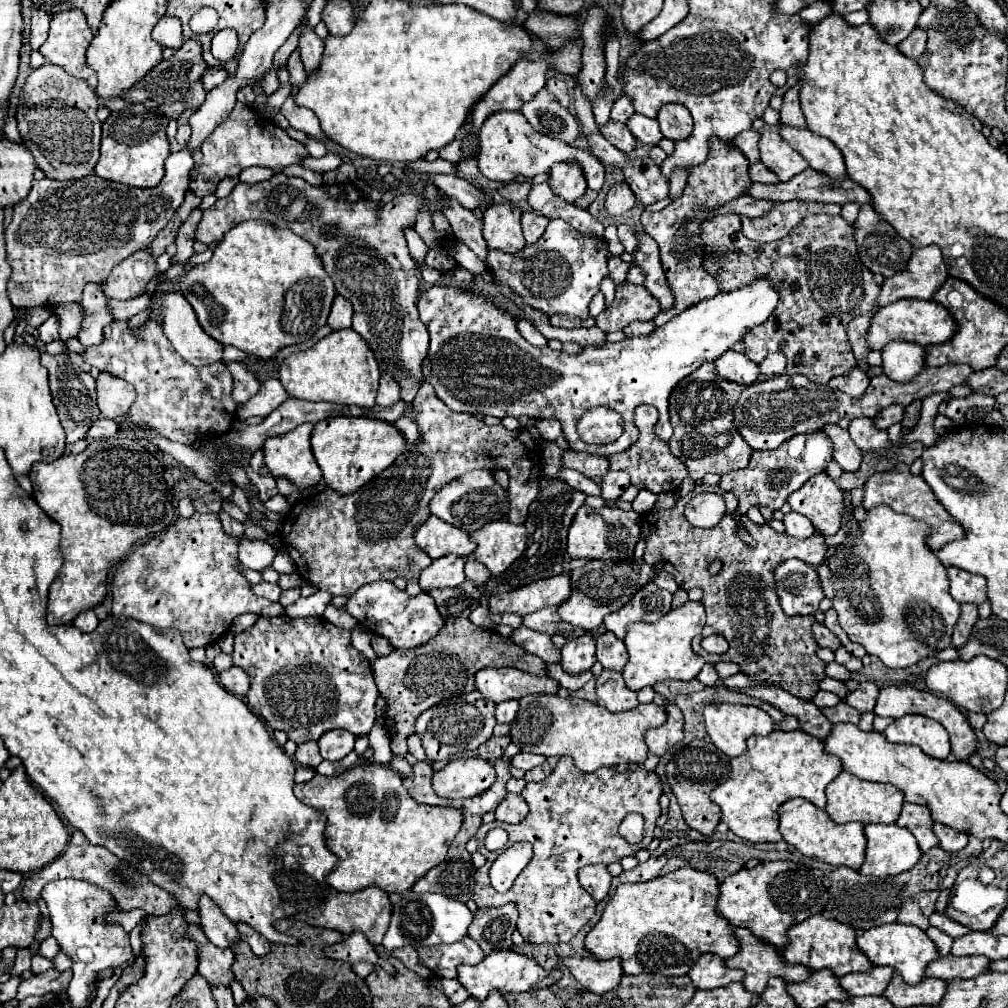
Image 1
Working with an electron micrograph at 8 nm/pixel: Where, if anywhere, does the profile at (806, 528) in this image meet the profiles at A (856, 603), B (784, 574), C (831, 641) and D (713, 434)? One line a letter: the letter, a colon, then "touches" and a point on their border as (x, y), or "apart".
A: apart
B: apart
C: apart
D: apart

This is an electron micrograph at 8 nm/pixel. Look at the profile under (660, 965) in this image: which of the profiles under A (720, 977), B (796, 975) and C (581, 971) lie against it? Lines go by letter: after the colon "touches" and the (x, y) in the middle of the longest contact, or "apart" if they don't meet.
A: touches (701, 955)
B: touches (734, 954)
C: touches (610, 958)

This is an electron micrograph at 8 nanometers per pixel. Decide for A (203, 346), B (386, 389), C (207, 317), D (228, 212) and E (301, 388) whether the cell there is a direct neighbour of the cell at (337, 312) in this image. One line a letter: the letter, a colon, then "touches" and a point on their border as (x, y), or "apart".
A: apart
B: apart
C: touches (330, 309)
D: touches (351, 304)
E: touches (342, 328)

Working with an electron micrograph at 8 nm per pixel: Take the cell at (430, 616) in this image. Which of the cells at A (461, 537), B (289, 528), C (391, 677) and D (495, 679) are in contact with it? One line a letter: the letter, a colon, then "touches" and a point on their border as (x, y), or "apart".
A: apart
B: touches (369, 583)
C: touches (425, 643)
D: apart

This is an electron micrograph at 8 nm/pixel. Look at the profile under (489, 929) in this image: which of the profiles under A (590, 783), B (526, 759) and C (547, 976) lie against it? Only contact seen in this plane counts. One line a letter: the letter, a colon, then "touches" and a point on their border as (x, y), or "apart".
A: touches (502, 906)
B: apart
C: touches (498, 949)

